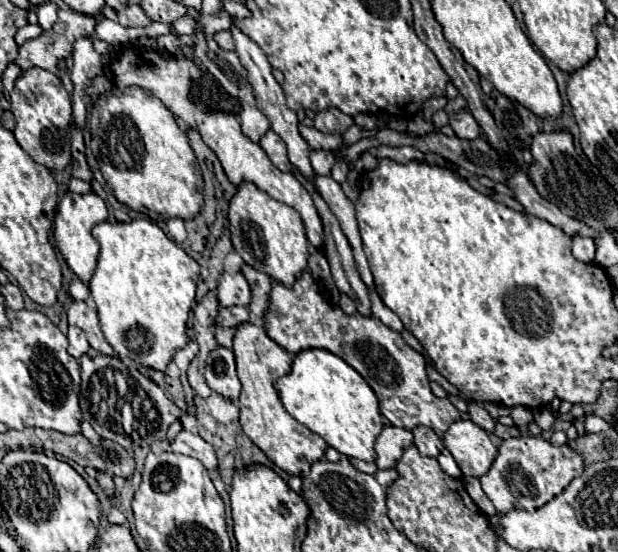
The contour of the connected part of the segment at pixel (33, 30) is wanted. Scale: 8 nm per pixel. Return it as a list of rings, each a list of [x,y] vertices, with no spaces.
[[[26,25],[26,27],[22,27],[22,29],[16,33],[16,43],[22,45],[24,41],[38,37],[40,33],[42,33],[42,27],[40,27],[40,25]]]

